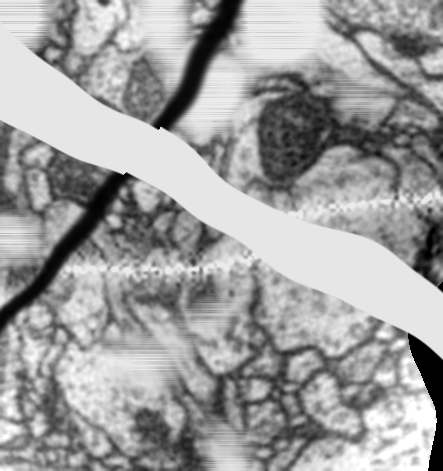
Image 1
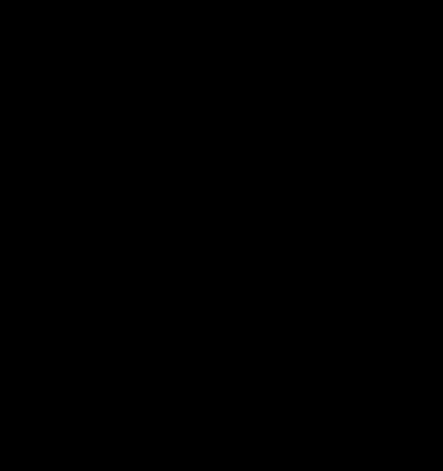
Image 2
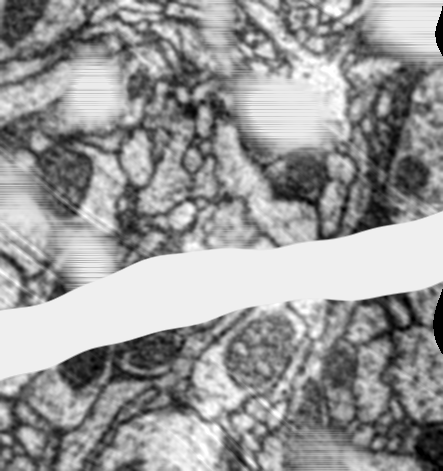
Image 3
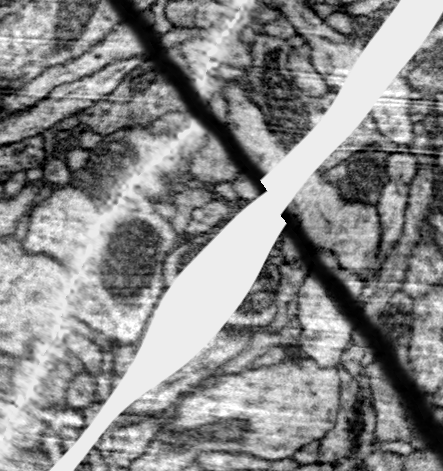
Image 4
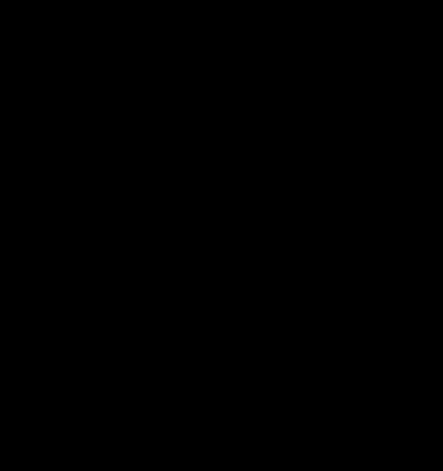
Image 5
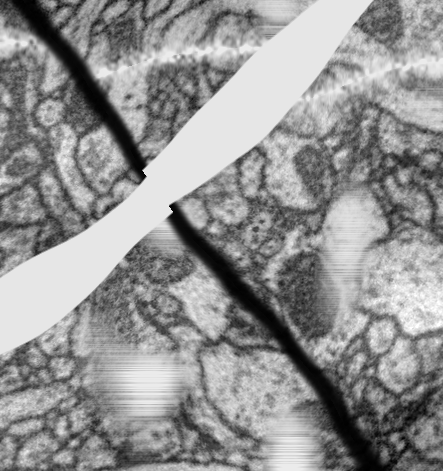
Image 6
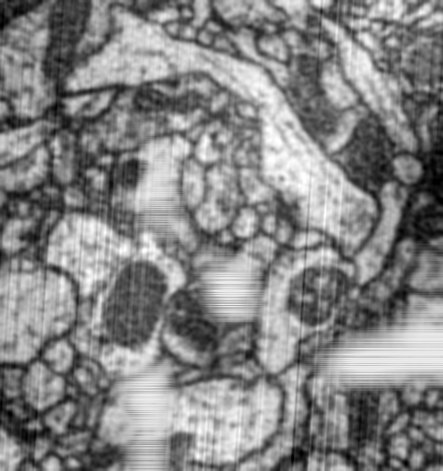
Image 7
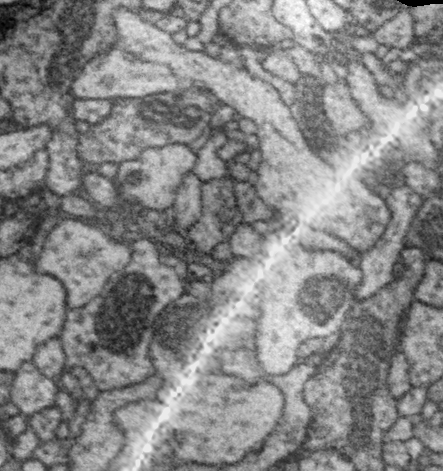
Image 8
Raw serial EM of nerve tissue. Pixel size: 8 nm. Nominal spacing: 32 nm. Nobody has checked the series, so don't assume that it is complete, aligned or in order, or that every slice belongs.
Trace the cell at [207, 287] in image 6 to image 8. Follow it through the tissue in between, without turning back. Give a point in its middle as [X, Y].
[310, 293]

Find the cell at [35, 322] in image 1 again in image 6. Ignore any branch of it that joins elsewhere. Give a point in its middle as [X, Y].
[163, 303]

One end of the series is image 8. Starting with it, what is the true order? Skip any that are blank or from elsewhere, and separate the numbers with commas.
8, 7, 6, 4, 3, 1

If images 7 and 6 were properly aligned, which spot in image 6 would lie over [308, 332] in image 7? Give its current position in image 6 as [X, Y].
[169, 290]

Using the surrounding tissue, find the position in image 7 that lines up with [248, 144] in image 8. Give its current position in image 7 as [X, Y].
[247, 129]

